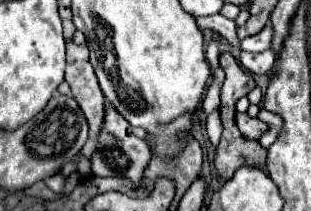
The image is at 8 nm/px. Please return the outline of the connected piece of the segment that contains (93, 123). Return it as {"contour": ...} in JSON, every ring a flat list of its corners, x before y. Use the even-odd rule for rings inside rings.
{"contour":[[67,40,67,68,65,68,65,80,71,86,71,94,77,100,79,108,83,110,87,122,89,122,89,140,81,148,81,156,91,160,97,138,103,130,103,118,105,118,105,98,101,94,97,76,93,72,93,66,89,62,89,48,85,44,75,44,73,40]]}

